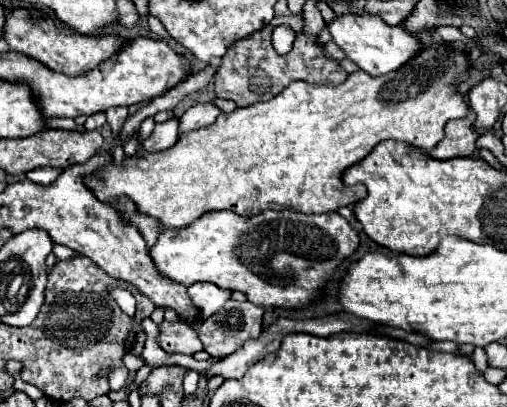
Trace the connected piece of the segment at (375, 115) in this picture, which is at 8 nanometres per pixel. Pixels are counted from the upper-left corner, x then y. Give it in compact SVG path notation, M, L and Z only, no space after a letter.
M439 44L439 46L433 46L433 48L425 48L423 52L419 52L409 64L405 64L403 68L399 68L397 72L391 72L391 74L385 74L385 76L369 76L367 72L363 70L357 70L353 74L347 76L347 80L339 86L315 86L315 84L307 84L307 82L293 82L291 86L287 86L281 94L277 94L273 100L269 102L257 102L257 104L251 104L251 106L245 106L245 108L235 108L231 114L221 114L217 118L217 122L213 122L211 126L205 126L205 128L199 128L195 132L187 132L187 136L179 136L177 144L171 146L167 152L147 152L147 150L141 150L137 152L135 156L125 156L123 160L123 166L117 166L115 162L109 162L105 166L101 166L99 170L95 170L93 174L87 174L85 176L85 186L105 204L109 204L111 208L115 208L119 212L119 216L129 222L123 214L123 210L119 208L119 198L125 196L129 198L137 212L141 214L147 214L151 218L155 218L159 222L161 228L183 228L187 224L191 224L193 220L197 220L199 216L203 216L205 212L213 212L213 210L231 210L239 216L255 216L263 210L285 210L285 208L291 208L291 210L299 210L303 214L321 214L321 212L335 212L337 208L341 206L351 206L355 202L359 202L361 198L367 196L365 192L365 186L345 186L341 176L343 172L357 164L359 160L363 160L379 142L383 140L401 140L401 142L407 142L407 144L413 144L421 150L431 150L445 134L443 134L443 126L453 120L453 118L463 118L467 114L467 98L463 94L457 92L457 84L453 84L453 76L461 74L463 70L467 70L467 54L465 50L461 50L461 46L455 46L453 44Z

